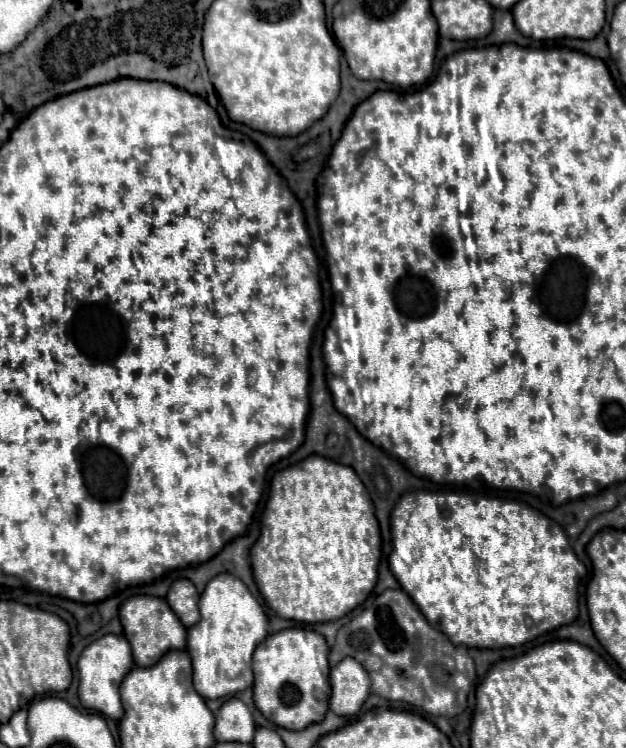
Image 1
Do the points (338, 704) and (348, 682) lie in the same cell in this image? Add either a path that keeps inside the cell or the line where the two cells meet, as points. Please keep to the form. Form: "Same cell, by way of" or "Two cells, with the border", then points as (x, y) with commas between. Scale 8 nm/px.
Same cell, by way of (337, 691)

